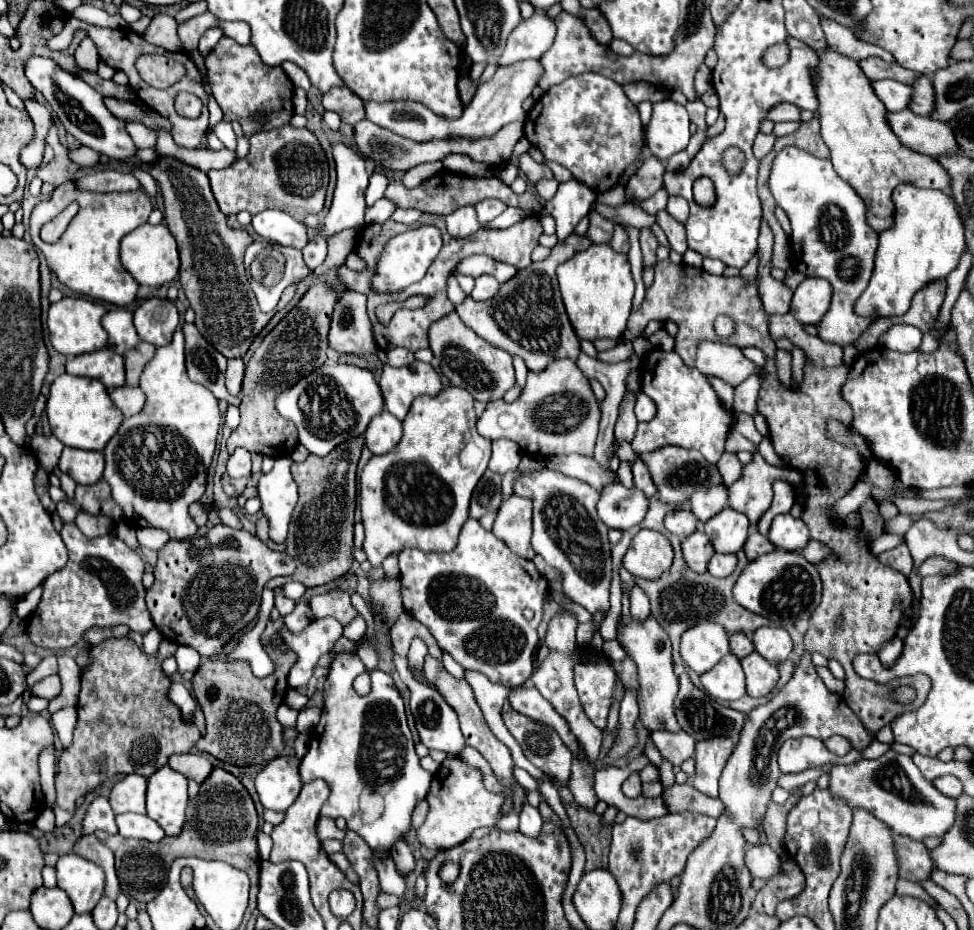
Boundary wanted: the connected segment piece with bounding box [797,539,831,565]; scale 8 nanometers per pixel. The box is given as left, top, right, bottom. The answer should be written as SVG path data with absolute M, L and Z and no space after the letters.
M809 541L807 545L805 545L805 551L797 551L799 555L803 555L809 563L813 563L813 565L817 565L817 563L821 563L827 555L831 555L831 551L817 551L817 541Z

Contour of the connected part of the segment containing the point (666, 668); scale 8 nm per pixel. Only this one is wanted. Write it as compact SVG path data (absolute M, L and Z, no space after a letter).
M649 615L645 621L637 621L635 617L629 617L623 621L619 617L617 621L617 641L619 645L627 651L627 655L637 663L639 669L639 683L641 683L641 693L639 693L639 721L649 729L649 731L679 731L677 717L673 713L673 701L677 695L677 675L673 673L673 663L671 663L671 641L665 629L659 627L659 623Z

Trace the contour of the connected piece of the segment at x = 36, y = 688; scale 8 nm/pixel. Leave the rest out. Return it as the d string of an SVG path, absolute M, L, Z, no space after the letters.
M59 675L45 677L45 679L41 679L39 683L35 683L35 685L29 689L31 695L35 695L35 697L43 697L43 699L47 699L47 701L55 699L55 697L59 695L60 691L61 681Z

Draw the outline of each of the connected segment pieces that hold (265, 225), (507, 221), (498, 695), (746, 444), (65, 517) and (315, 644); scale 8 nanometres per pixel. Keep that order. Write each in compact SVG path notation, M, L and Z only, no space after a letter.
M261 211L251 221L255 233L265 241L275 241L279 245L302 250L307 243L307 227L297 223L291 215L281 211Z
M507 207L503 215L499 215L497 219L493 219L493 223L487 223L485 229L507 229L519 221L523 221L527 217L525 211L521 209L513 209L513 207Z
M469 669L465 671L465 681L473 687L473 693L475 693L475 697L477 697L477 703L479 703L479 707L481 707L481 711L483 711L483 717L485 717L489 729L493 731L493 735L495 735L499 741L503 741L503 743L509 747L515 765L521 767L521 769L525 769L525 771L527 771L529 775L533 775L533 777L545 779L545 773L541 773L535 765L531 765L531 763L523 757L523 751L521 751L519 743L513 739L513 735L507 731L507 727L505 727L505 723L503 723L503 719L501 719L501 707L503 707L503 703L505 703L505 699L507 699L509 689L505 689L503 685L491 683L485 675L481 675L481 673L477 673L477 671L469 671Z
M731 429L729 435L727 435L727 441L725 441L725 451L727 451L727 453L737 453L737 451L741 451L741 449L753 451L755 445L753 445L747 437L743 437L739 431Z
M69 501L57 503L57 513L59 513L59 517L61 517L63 523L73 523L75 517L77 517L77 509Z
M317 619L303 633L293 635L287 627L283 629L283 641L287 649L297 653L297 663L291 667L289 685L299 689L305 687L313 675L313 669L321 655L331 653L339 637L343 635L343 625L335 619Z

